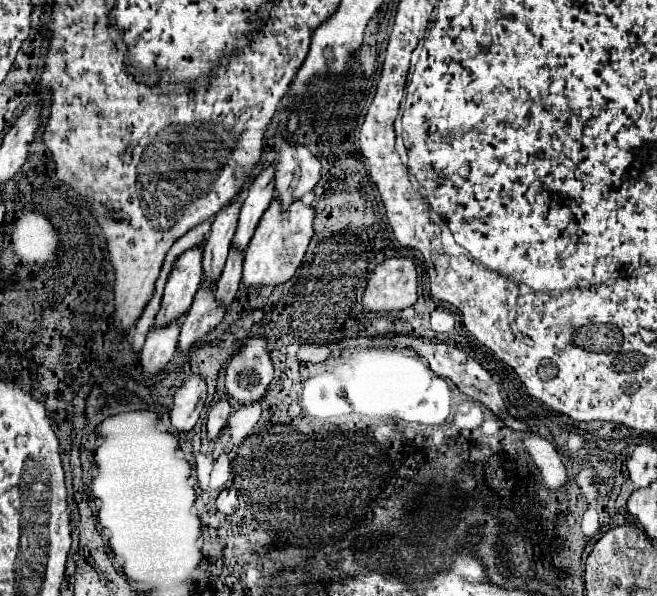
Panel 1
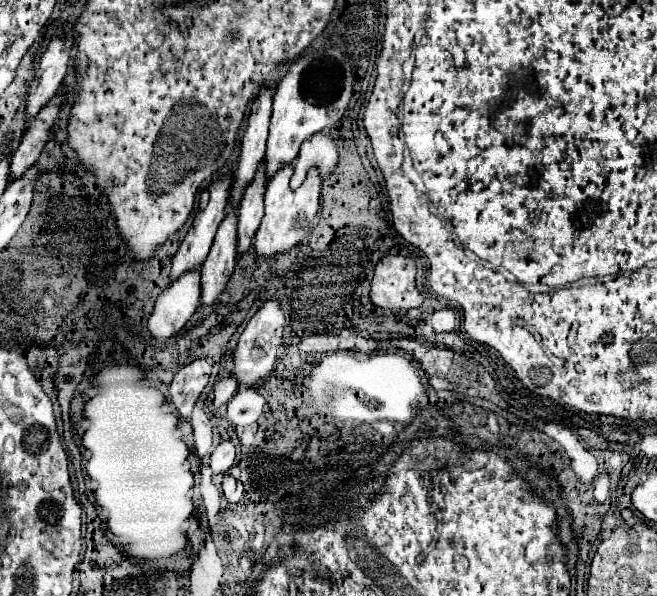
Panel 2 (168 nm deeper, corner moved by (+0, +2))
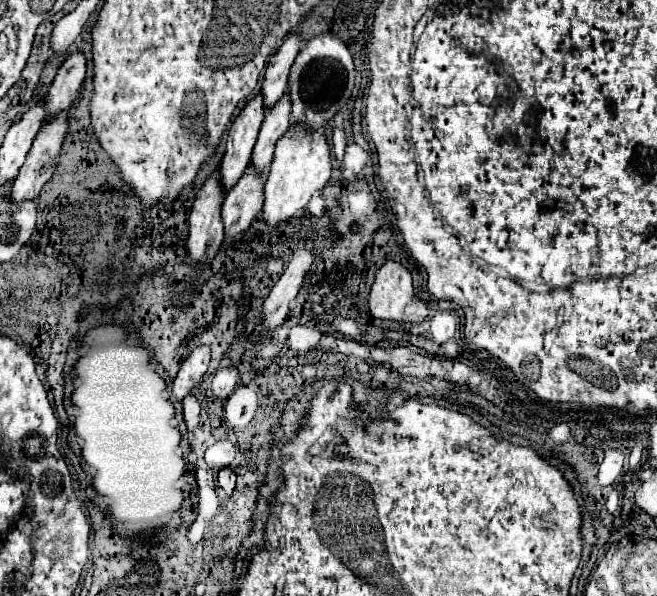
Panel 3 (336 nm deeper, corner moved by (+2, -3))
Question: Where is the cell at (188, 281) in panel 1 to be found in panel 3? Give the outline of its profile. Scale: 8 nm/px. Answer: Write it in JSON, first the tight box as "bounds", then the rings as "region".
{"bounds":[219,95,263,193],"region":[[[255,95],[255,99],[251,99],[245,105],[245,109],[235,117],[235,121],[229,129],[227,153],[219,167],[221,185],[223,185],[225,193],[243,177],[243,173],[249,165],[249,159],[251,159],[253,145],[257,141],[261,123],[263,123],[263,109],[261,109],[259,95]]]}

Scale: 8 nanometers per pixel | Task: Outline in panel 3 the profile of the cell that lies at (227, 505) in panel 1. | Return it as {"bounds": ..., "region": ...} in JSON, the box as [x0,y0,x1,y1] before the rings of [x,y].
{"bounds":[217,469,235,495],"region":[[[221,469],[217,479],[219,479],[219,487],[225,491],[225,495],[233,495],[233,491],[235,491],[235,473],[231,469]]]}

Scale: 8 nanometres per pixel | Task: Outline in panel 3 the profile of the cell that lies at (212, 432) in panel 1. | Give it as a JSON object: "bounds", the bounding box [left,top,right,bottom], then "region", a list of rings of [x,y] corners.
{"bounds":[211,367,239,399],"region":[[[227,367],[227,369],[217,371],[213,377],[213,385],[211,385],[213,395],[219,399],[227,399],[235,391],[237,381],[239,381],[239,373],[235,367]]]}

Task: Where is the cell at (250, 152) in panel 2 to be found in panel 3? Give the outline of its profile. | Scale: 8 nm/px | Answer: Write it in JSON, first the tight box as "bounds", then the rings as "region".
{"bounds":[261,33,303,111],"region":[[[291,33],[281,49],[269,59],[265,77],[261,81],[261,97],[263,97],[263,111],[271,111],[275,103],[283,97],[287,87],[287,73],[299,53],[299,47],[303,45],[303,39],[297,33]]]}

